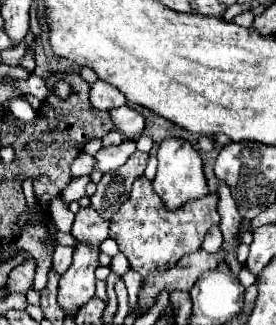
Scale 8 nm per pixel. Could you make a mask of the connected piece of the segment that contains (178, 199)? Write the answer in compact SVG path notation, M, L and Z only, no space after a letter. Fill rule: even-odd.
M166 138L160 144L156 158L158 158L158 172L156 172L152 186L168 210L176 210L176 208L184 206L186 202L204 198L208 194L200 154L194 150L194 146L190 142L178 140L178 138Z

